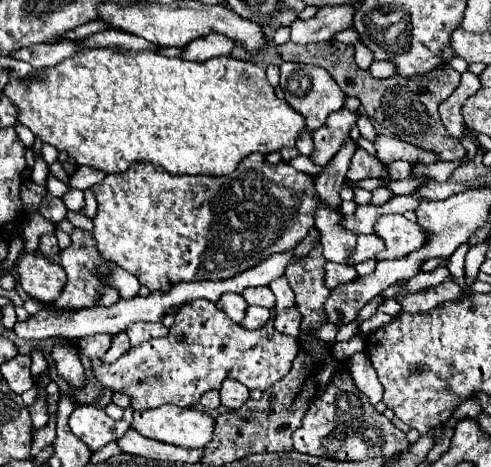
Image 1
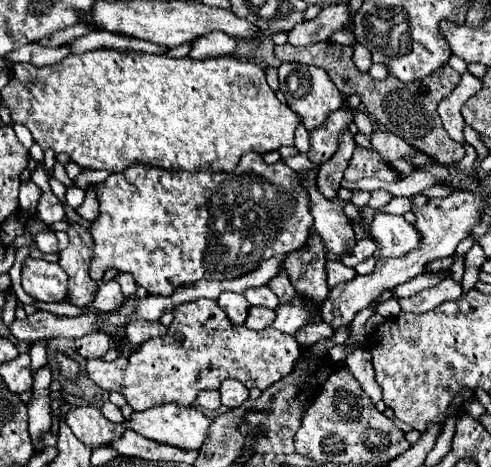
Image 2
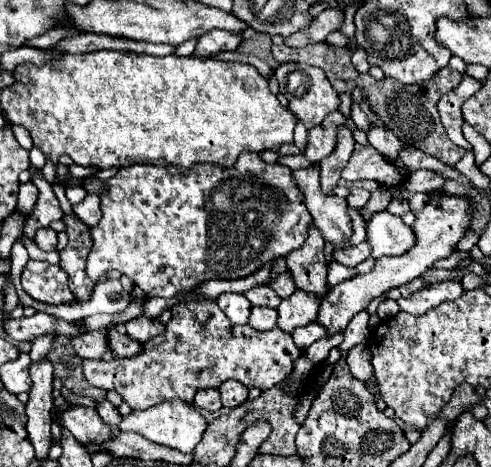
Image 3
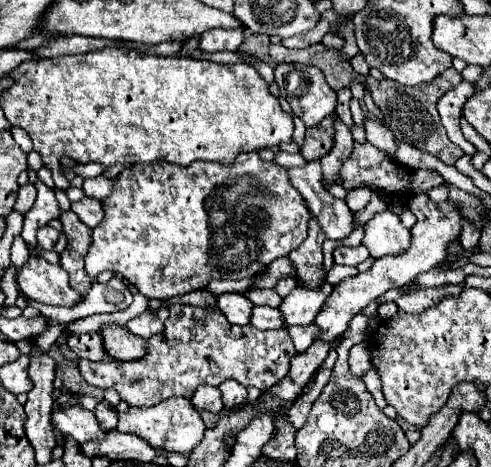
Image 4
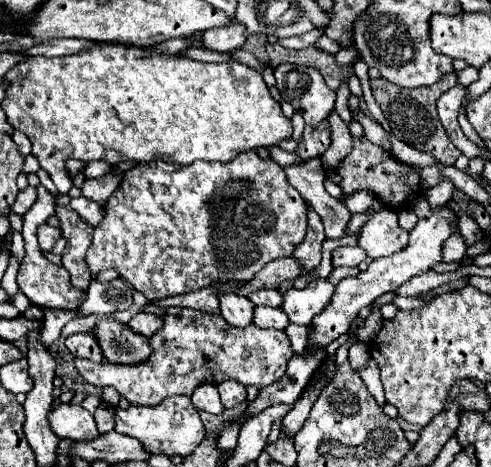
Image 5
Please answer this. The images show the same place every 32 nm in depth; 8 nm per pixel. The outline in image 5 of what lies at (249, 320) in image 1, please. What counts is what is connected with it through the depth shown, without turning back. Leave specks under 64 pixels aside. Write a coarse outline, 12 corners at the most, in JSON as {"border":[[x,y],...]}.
{"border":[[256,306],[258,328],[284,330],[288,316],[280,308]]}

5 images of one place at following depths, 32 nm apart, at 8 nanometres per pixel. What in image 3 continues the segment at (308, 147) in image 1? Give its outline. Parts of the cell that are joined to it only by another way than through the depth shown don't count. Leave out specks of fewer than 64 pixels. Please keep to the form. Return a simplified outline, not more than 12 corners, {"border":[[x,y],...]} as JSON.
{"border":[[302,122],[296,124],[294,144],[300,152],[306,150],[308,130]]}

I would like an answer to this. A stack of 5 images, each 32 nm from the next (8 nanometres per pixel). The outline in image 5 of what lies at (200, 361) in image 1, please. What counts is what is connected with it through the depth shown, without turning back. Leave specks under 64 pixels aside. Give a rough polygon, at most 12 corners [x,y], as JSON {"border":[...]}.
{"border":[[168,308],[140,364],[76,370],[132,406],[232,378],[258,390],[294,356],[284,330]]}

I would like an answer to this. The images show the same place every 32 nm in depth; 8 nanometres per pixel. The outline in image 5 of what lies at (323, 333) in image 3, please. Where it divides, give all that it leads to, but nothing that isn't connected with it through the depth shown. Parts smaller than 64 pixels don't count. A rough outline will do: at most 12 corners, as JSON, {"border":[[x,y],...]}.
{"border":[[290,324],[286,334],[296,354],[306,352],[312,326]]}

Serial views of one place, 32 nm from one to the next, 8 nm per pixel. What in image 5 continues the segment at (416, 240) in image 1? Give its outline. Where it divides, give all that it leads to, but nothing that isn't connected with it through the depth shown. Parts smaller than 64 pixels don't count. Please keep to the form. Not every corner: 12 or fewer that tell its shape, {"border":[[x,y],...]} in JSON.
{"border":[[374,212],[358,246],[370,258],[392,256],[408,246],[408,230],[396,212]]}

